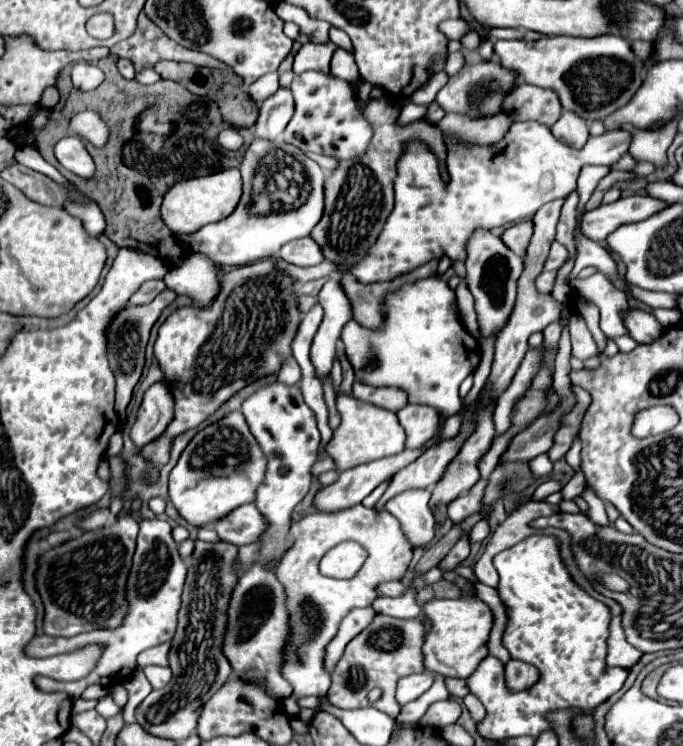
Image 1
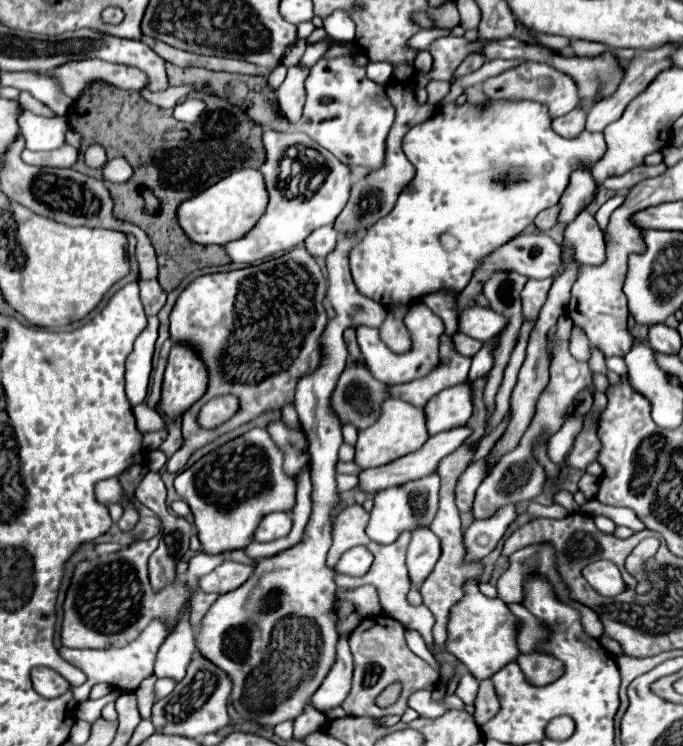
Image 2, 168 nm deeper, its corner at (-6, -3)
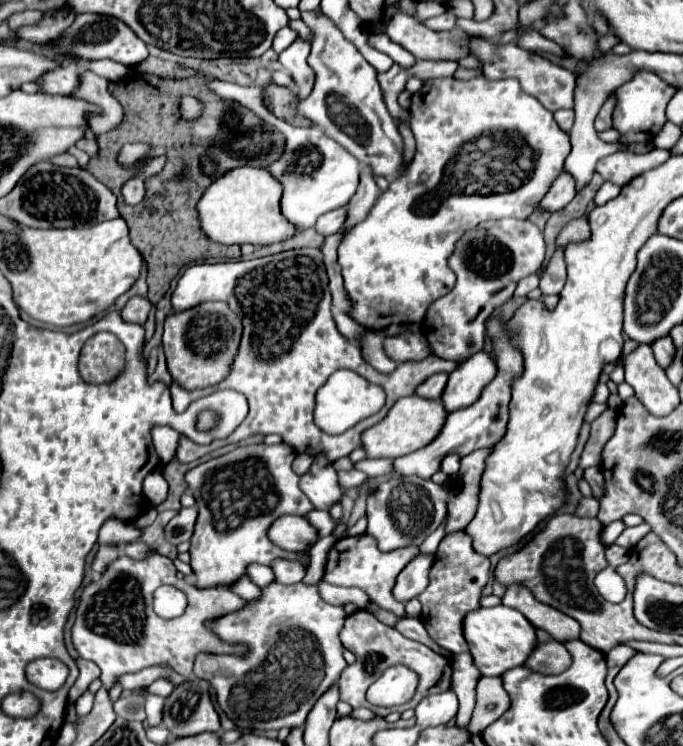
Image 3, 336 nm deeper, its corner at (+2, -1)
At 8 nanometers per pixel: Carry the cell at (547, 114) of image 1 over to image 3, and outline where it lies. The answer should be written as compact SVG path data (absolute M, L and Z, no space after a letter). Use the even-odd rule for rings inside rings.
M473 36L469 40L469 50L473 58L479 58L485 70L485 78L491 80L503 80L503 78L517 78L523 86L523 90L531 96L535 96L549 112L555 112L559 108L573 108L573 90L575 90L575 78L569 70L563 70L561 66L555 66L547 62L545 58L531 54L515 44L495 44L487 38Z

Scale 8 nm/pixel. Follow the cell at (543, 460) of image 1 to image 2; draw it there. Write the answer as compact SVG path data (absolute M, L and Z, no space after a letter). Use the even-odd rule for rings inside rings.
M567 418L569 422L565 422L563 426L561 426L561 430L557 432L557 434L553 434L551 438L549 438L549 442L547 442L547 456L549 456L549 460L553 462L553 464L557 464L557 466L561 466L563 464L563 460L565 460L565 456L567 456L567 452L571 450L571 444L573 444L573 440L575 440L575 436L579 434L579 428L581 428L581 418Z

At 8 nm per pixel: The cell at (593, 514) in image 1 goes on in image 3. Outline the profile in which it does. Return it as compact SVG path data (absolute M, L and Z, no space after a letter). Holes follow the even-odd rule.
M641 524L641 526L635 526L635 528L625 528L625 532L615 540L615 544L621 546L621 548L625 548L625 550L631 550L649 532L651 532L649 524Z

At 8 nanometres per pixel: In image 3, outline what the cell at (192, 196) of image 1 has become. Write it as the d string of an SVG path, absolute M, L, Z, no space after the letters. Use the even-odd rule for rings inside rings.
M235 168L207 188L199 200L203 232L221 244L275 244L293 238L299 230L281 214L281 182L267 168Z

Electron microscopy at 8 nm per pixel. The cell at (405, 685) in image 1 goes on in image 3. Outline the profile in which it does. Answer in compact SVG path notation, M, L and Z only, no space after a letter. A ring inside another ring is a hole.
M441 692L423 698L423 702L415 708L415 718L421 728L449 724L459 712L459 702L455 692Z

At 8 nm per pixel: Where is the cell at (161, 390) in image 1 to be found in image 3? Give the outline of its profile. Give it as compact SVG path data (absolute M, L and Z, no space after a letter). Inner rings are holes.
M201 302L189 310L171 312L165 318L163 348L173 380L177 380L187 390L219 384L229 376L231 362L239 350L241 334L241 318L229 308L227 302Z

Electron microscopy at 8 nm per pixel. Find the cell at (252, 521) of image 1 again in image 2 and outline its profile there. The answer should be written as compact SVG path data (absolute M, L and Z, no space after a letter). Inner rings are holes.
M271 512L267 516L261 518L257 530L253 532L253 540L255 542L273 542L279 540L283 536L287 536L287 532L291 530L291 516L287 512Z

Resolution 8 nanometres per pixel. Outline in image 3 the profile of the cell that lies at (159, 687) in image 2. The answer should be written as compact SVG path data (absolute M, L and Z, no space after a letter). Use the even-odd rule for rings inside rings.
M141 688L135 690L135 694L141 694L147 702L145 702L145 710L147 710L147 724L149 726L159 726L161 724L161 718L163 718L163 706L165 706L165 700L155 696L155 694L145 694Z

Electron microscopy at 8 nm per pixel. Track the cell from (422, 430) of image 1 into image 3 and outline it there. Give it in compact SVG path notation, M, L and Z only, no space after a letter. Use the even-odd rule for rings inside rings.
M477 352L475 356L461 362L451 374L441 402L447 404L447 412L465 408L473 404L481 390L495 378L497 364L487 352Z

